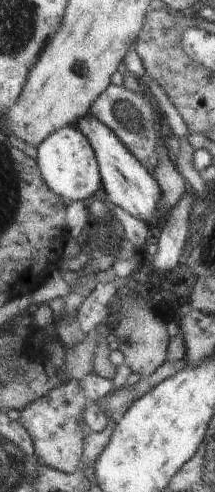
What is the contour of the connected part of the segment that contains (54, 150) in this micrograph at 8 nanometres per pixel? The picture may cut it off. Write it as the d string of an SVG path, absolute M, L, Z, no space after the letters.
M68 125L54 131L37 148L39 171L54 194L82 203L88 203L101 194L101 178L92 145L75 126Z

